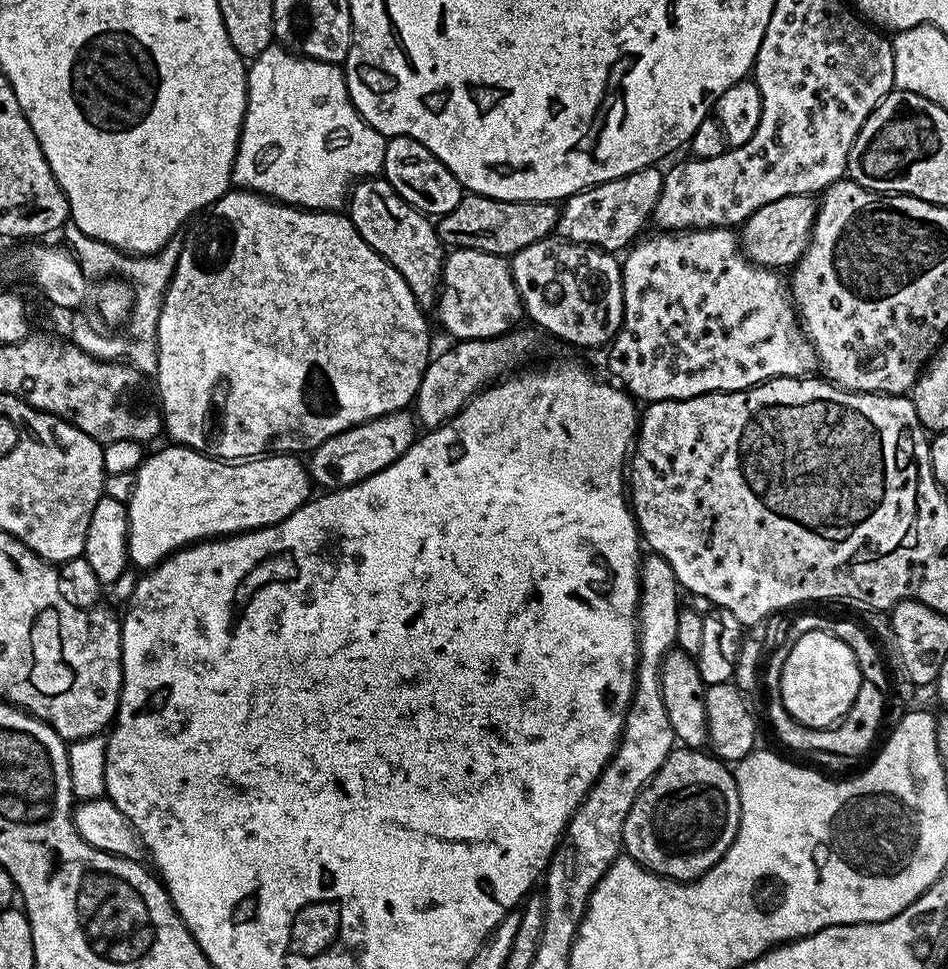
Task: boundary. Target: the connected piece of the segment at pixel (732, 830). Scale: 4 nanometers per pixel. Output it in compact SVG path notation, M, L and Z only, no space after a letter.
M687 746L673 750L626 814L623 851L669 880L696 880L724 857L738 834L740 795L733 769L705 752Z

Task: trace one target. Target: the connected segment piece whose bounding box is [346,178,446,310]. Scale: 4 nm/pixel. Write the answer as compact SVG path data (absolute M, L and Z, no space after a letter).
M365 178L352 185L346 201L346 215L358 230L358 234L384 261L410 286L410 294L421 308L432 310L440 291L440 275L444 269L445 245L440 242L435 223L424 213L410 207L396 194L394 186L383 178Z

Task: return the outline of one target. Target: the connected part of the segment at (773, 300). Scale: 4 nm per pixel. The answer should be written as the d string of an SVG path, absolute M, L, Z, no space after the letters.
M698 228L695 230L656 230L653 236L645 235L637 239L623 253L622 267L622 294L624 295L624 313L622 326L618 330L616 339L612 341L608 352L608 368L617 376L615 379L637 401L651 402L653 400L685 400L711 392L747 392L756 384L763 384L776 376L807 377L811 368L814 368L814 353L804 335L797 313L790 295L789 285L779 271L771 268L762 268L752 263L744 255L737 233L730 228Z

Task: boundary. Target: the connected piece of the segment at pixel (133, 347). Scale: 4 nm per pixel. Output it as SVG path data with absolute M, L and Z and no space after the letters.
M71 222L64 225L62 236L69 240L67 243L76 259L80 261L80 270L85 277L119 278L127 280L132 287L132 315L126 321L129 340L107 340L106 337L99 336L84 320L78 321L73 326L71 339L79 348L89 352L91 356L126 358L127 363L133 365L140 372L145 374L155 373L158 366L158 358L156 357L158 318L160 317L168 283L172 281L172 275L180 257L180 244L176 242L167 244L161 252L150 256L134 256L127 252L121 252L118 248L111 248L106 242L82 234L82 230L78 230L78 226Z

